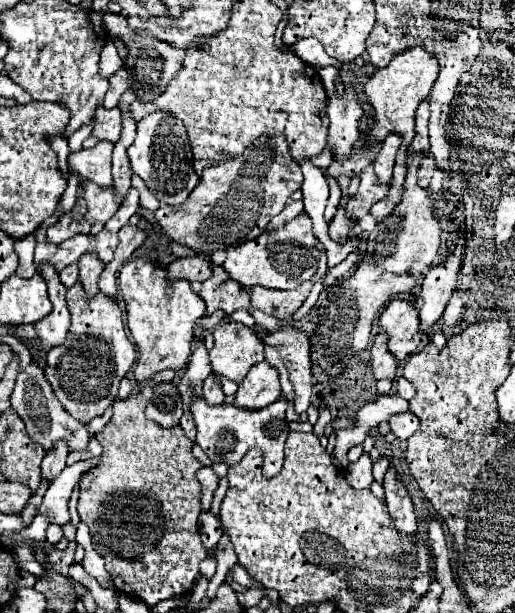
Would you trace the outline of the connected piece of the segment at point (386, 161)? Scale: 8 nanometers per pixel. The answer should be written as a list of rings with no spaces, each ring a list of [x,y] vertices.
[[[390,133],[390,137],[384,139],[382,149],[376,155],[374,169],[376,169],[376,175],[380,177],[382,183],[388,183],[392,177],[394,159],[396,159],[396,151],[400,149],[400,145],[402,145],[402,137],[398,137],[398,133]]]

